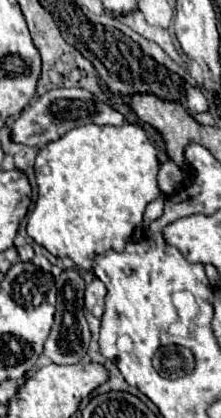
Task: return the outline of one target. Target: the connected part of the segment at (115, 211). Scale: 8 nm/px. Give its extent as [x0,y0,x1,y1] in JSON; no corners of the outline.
[27,124,159,270]

